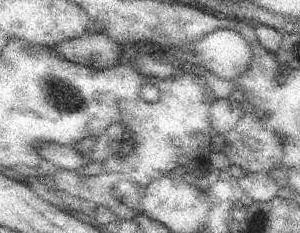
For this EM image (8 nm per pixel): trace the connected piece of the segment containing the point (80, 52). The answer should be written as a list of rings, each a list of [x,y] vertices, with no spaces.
[[[86,32],[82,37],[63,41],[56,49],[67,63],[106,69],[119,62],[121,47],[105,33]]]

